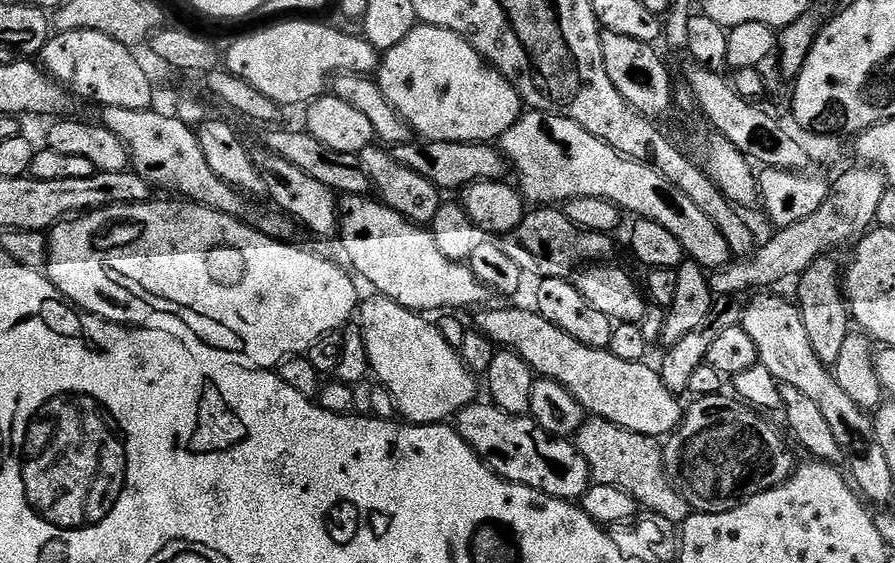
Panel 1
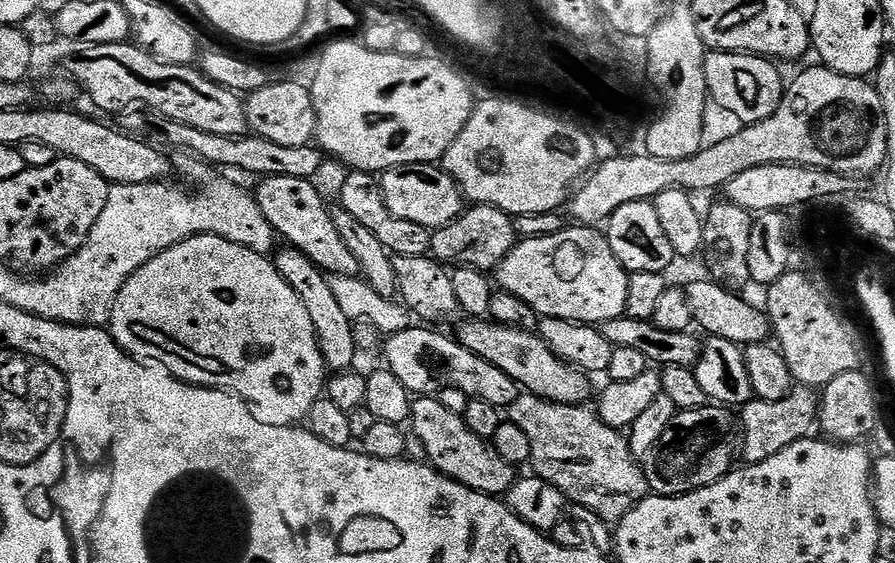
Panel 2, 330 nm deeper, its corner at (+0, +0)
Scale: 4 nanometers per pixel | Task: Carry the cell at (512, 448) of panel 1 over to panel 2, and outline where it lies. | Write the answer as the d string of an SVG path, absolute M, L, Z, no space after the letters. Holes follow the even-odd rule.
M422 396L413 399L410 428L422 440L423 445L426 446L427 463L435 468L436 471L442 473L443 476L457 480L458 483L470 490L485 492L488 496L500 498L511 490L512 485L518 479L517 469L514 465L506 462L506 458L502 458L502 454L498 454L498 450L494 450L489 441L478 438L478 434L471 432L466 426L463 416L446 410L436 396Z

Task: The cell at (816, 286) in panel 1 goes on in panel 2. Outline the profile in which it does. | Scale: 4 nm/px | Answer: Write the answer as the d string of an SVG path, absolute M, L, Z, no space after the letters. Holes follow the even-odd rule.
M803 386L793 387L786 398L778 402L766 402L753 398L743 405L738 412L738 428L742 433L742 460L745 465L766 462L766 458L774 458L778 450L786 450L786 446L794 446L794 442L805 439L811 428L815 429L820 415L820 398L817 389Z

